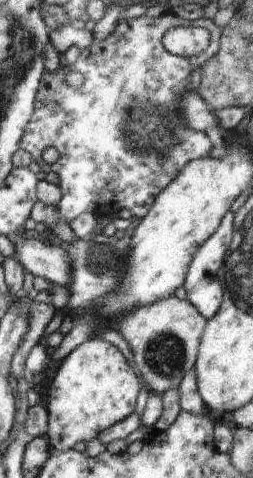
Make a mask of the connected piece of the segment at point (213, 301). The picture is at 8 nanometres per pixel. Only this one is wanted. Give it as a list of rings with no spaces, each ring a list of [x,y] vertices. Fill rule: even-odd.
[[[228,211],[222,218],[216,232],[213,232],[212,236],[209,236],[208,240],[198,247],[185,276],[183,287],[186,290],[186,299],[196,307],[196,310],[200,312],[206,321],[218,312],[223,299],[224,291],[222,285],[218,282],[217,274],[224,262],[224,256],[229,251],[233,233],[233,216],[234,213]]]

